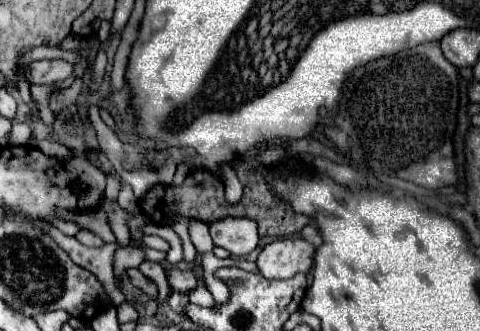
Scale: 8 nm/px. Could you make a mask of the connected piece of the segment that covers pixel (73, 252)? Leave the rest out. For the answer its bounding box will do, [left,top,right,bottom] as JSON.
[34,222,124,306]

